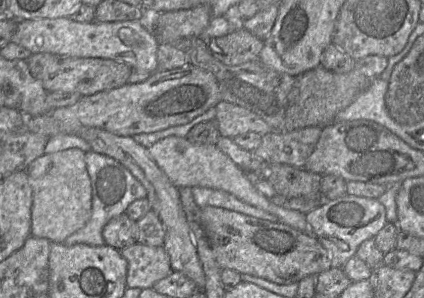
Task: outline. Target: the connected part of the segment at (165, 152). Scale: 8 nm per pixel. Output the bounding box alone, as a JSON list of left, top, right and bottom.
[147,136,310,233]

